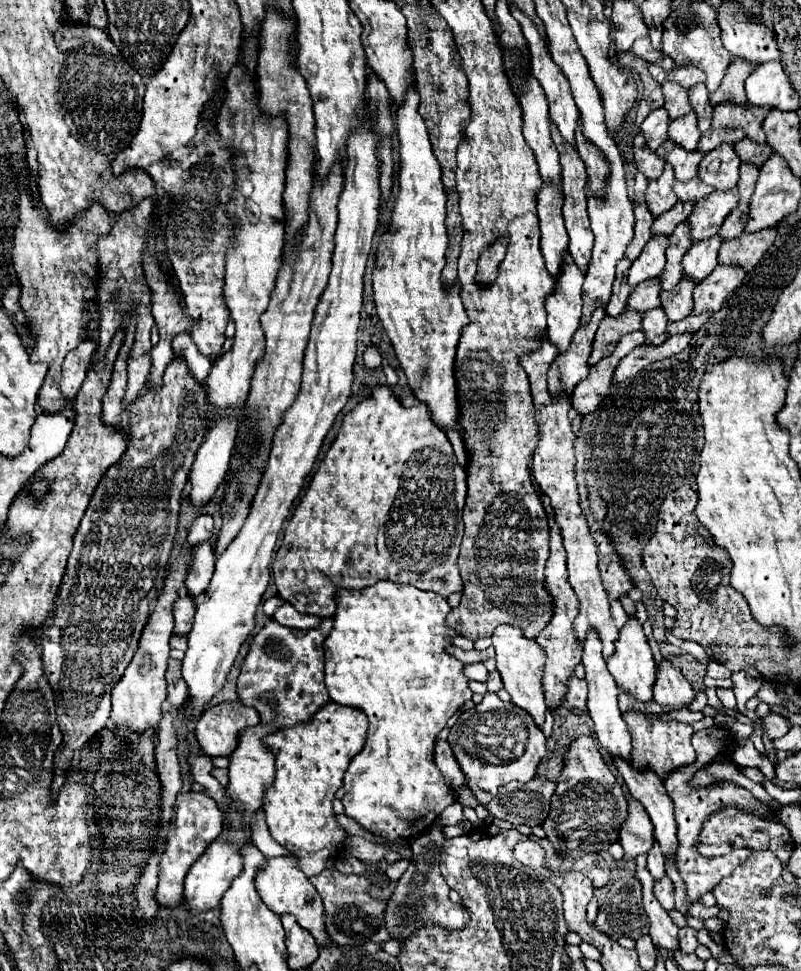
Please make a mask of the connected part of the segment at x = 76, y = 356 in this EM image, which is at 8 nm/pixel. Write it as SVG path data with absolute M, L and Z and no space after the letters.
M87 339L77 349L73 349L63 363L63 377L59 381L59 389L63 389L67 399L73 399L73 395L79 391L81 383L85 381L85 373L91 363L91 355L95 351L95 341Z

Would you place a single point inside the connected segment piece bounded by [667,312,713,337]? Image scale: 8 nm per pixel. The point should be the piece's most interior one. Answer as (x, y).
(693, 322)

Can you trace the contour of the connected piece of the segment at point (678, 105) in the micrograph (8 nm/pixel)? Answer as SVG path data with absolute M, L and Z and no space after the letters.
M665 81L663 83L663 95L665 95L665 109L667 109L667 113L669 113L671 119L677 119L677 117L687 115L691 111L689 93L679 83Z

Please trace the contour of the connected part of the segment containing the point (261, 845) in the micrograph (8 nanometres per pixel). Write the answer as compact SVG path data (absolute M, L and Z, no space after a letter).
M259 809L252 821L252 841L266 858L289 855L285 847L275 843L269 833L263 809Z

